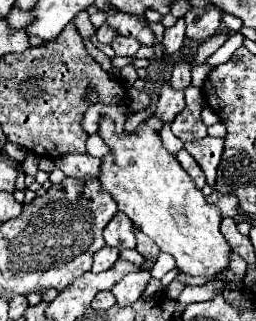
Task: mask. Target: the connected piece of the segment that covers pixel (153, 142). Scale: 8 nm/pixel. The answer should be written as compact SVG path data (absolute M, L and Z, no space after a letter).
M101 119L99 135L113 149L111 155L103 157L101 189L117 201L119 211L149 235L161 251L173 255L181 273L217 277L229 271L231 245L219 231L221 211L205 201L205 195L193 185L179 161L163 149L159 135L153 129L137 127L137 133L117 137L111 119Z

